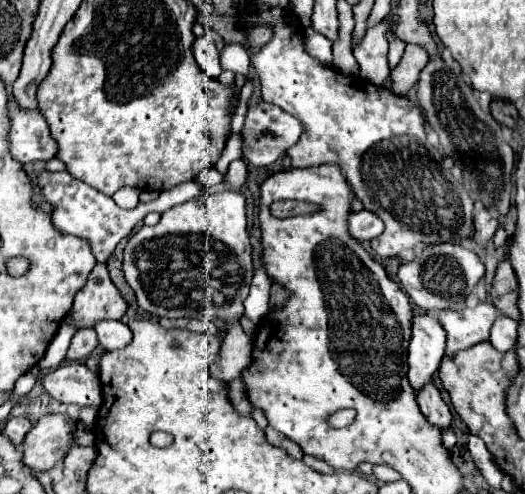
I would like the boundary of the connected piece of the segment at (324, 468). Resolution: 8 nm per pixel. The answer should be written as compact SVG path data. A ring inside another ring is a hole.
M304 455L304 463L310 465L312 469L316 469L318 473L332 473L334 471L324 459L318 459L318 457L312 457L312 455Z

